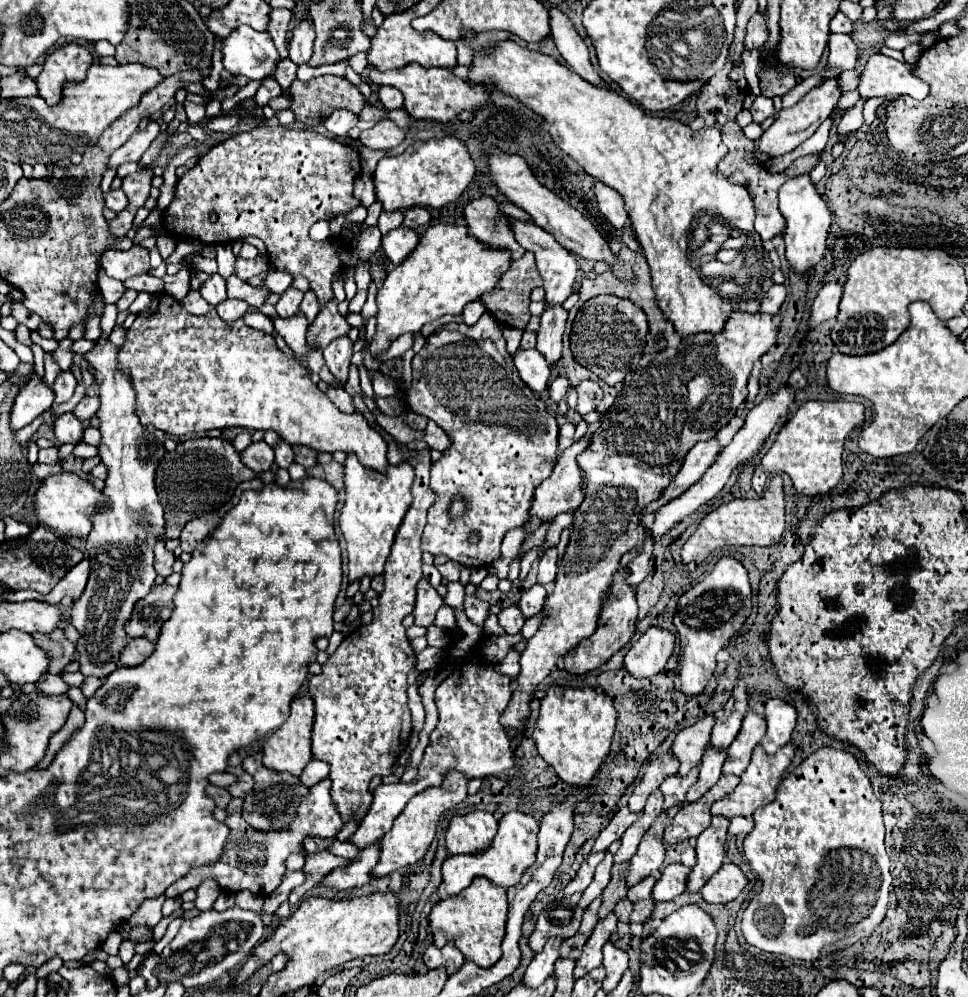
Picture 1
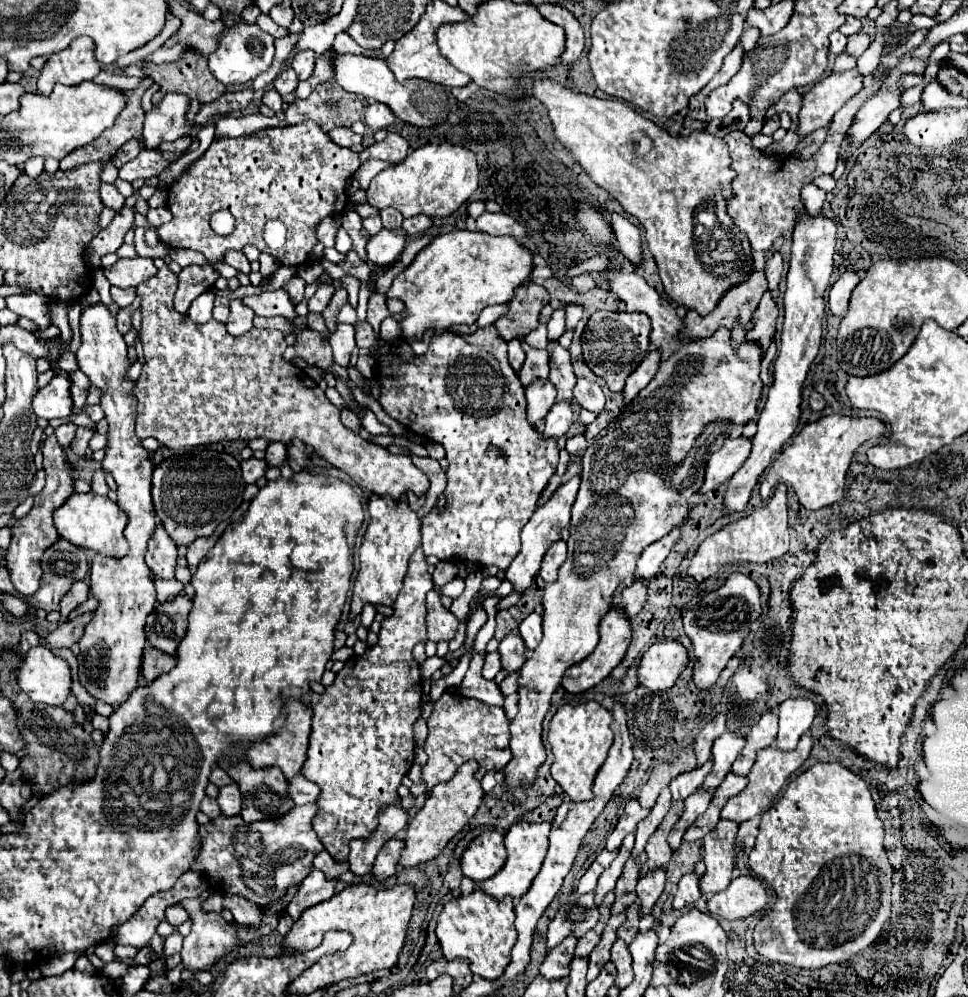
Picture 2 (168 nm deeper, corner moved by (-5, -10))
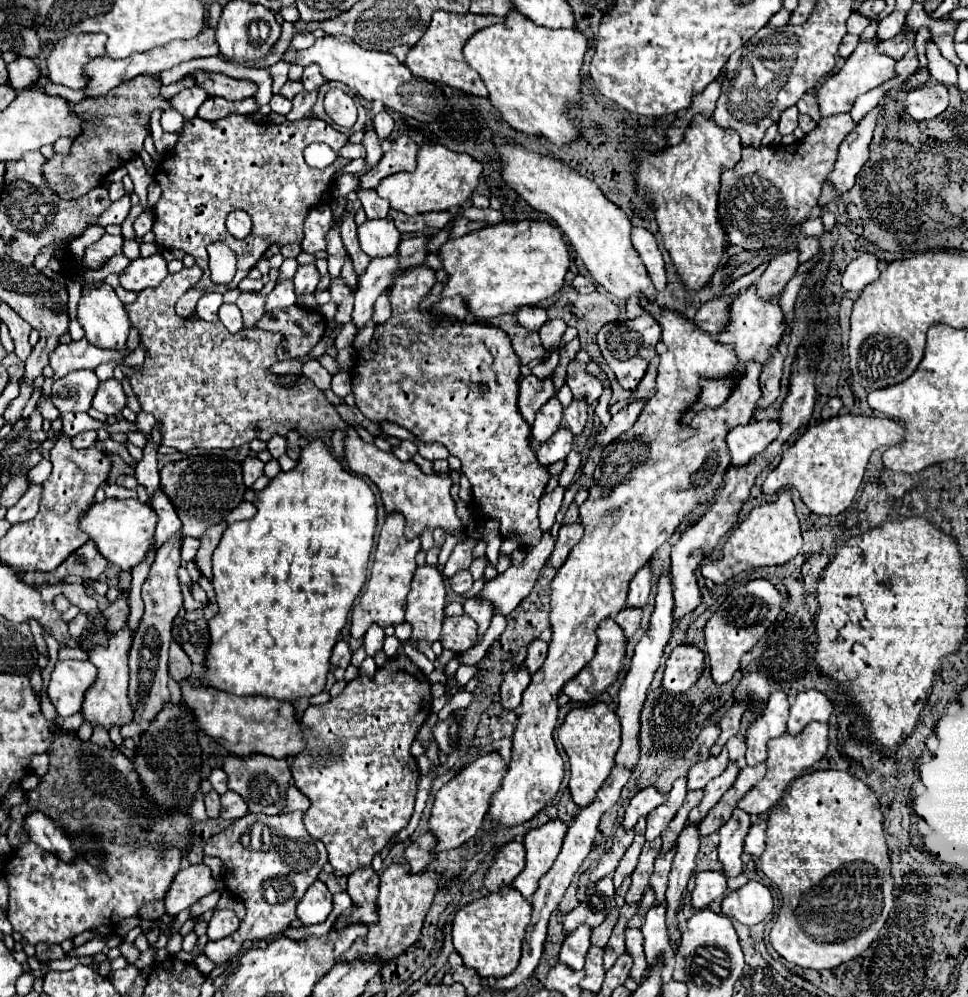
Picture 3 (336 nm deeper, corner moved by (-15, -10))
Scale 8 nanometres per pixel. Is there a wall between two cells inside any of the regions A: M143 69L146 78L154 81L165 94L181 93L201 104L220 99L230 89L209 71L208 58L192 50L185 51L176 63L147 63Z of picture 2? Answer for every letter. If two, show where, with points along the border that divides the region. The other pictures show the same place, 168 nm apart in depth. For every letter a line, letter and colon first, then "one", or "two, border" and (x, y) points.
A: one

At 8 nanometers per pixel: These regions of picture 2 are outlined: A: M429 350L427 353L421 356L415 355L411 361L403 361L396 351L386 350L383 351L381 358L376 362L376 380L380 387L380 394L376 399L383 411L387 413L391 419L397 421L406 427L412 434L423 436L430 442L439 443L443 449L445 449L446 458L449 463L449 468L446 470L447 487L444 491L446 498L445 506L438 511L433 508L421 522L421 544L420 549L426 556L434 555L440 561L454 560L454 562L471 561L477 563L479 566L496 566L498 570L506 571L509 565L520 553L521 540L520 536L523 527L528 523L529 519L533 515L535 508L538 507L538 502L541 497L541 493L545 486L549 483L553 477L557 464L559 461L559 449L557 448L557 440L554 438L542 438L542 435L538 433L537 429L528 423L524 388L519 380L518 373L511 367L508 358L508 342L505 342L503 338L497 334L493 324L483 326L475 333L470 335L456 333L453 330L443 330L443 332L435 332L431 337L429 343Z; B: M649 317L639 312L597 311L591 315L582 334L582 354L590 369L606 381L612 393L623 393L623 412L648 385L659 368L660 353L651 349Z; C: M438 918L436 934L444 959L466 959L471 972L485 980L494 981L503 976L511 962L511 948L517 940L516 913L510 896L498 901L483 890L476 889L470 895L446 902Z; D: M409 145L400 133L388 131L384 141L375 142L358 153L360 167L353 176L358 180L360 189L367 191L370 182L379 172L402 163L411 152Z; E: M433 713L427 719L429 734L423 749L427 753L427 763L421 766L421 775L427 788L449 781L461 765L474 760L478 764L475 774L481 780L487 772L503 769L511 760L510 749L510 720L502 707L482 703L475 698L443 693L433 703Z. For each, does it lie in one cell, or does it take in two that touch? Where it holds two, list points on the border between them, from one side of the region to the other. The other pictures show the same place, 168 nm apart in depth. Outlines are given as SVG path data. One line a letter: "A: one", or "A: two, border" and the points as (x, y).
A: one
B: two, border (650, 348), (625, 379), (622, 391)
C: one
D: two, border (360, 164), (369, 158), (379, 158), (395, 164)
E: one

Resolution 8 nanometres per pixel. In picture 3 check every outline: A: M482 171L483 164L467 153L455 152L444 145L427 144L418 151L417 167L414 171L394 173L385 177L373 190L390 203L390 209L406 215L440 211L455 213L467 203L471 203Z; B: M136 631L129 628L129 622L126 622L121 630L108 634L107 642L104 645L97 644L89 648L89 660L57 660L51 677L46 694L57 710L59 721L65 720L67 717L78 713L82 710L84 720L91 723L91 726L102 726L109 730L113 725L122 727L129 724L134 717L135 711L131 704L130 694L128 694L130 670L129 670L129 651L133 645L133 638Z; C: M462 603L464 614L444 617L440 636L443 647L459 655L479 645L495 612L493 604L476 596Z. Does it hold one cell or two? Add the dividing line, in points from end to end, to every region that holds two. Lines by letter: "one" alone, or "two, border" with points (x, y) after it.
A: one
B: two, border (89, 659), (97, 671), (94, 681), (84, 694), (81, 705), (82, 709)
C: two, border (464, 614), (466, 613), (477, 624), (474, 645)

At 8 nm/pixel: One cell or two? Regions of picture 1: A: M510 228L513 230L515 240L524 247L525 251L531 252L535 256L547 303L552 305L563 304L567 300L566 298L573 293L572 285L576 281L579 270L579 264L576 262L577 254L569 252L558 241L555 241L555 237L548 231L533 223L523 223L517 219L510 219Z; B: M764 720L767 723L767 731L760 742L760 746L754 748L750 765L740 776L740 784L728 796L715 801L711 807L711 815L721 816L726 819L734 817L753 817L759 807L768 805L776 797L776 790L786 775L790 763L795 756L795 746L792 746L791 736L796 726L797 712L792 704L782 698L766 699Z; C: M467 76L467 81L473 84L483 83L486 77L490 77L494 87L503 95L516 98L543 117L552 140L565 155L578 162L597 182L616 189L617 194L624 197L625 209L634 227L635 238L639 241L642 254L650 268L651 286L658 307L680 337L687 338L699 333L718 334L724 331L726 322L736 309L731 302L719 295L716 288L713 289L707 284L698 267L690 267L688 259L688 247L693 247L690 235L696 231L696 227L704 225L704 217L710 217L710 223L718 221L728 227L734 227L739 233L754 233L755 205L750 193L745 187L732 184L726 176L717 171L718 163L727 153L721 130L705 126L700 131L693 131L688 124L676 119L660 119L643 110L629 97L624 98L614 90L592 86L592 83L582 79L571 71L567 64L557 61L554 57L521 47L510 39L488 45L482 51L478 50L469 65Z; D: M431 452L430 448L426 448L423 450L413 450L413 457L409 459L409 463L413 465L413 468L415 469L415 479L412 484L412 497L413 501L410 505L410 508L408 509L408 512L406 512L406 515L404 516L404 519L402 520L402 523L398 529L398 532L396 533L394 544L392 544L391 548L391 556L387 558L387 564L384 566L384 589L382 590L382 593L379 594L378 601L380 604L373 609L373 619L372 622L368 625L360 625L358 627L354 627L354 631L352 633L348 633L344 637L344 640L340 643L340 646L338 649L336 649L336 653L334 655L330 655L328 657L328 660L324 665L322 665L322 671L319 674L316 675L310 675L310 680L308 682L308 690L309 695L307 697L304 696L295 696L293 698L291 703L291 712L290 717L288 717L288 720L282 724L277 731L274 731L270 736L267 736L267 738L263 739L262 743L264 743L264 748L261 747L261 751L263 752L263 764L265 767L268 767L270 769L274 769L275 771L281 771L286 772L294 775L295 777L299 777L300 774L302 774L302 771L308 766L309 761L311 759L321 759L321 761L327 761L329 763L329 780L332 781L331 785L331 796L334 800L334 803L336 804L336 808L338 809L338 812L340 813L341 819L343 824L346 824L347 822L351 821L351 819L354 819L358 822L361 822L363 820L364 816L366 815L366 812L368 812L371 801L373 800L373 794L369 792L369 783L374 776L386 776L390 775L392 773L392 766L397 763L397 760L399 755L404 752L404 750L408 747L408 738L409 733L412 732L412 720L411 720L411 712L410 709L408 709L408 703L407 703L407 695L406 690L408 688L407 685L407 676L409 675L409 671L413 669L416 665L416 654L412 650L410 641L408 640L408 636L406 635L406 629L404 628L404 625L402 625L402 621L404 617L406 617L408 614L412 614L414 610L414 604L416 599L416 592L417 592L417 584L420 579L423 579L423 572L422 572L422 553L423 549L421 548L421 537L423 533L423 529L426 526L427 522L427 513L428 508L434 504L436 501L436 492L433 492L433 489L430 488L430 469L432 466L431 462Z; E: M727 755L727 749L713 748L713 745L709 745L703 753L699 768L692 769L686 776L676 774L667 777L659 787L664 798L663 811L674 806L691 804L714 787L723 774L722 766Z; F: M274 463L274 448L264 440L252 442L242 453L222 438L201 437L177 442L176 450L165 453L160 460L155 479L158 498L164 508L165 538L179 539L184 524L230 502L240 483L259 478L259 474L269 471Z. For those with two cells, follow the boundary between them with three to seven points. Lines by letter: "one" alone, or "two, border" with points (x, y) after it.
A: one
B: two, border (790, 742), (784, 744), (774, 754), (768, 754), (760, 746)
C: one
D: two, border (310, 695), (314, 705), (314, 717), (310, 733), (311, 752), (314, 757)
E: two, border (699, 768), (697, 780), (685, 793), (685, 803)
F: two, border (241, 453), (240, 459), (258, 474)

